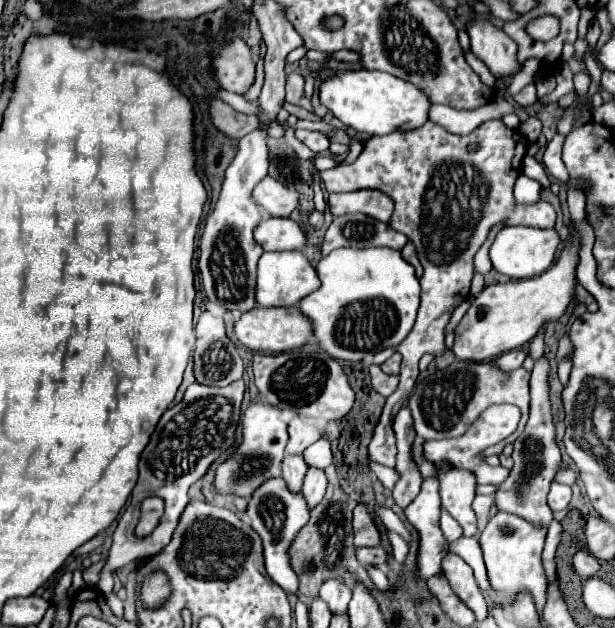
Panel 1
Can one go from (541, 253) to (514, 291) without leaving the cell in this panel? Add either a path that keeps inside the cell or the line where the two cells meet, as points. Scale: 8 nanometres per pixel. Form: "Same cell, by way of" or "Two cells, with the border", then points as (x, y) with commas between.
Two cells, with the border (511, 280), (522, 280), (540, 276), (542, 275), (542, 273), (544, 273), (544, 271), (547, 271), (553, 264), (555, 264), (556, 261)

